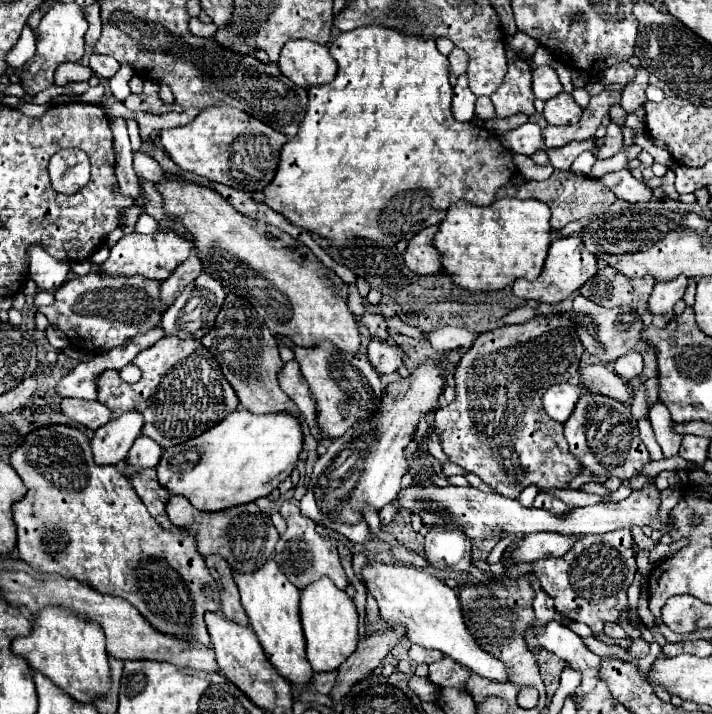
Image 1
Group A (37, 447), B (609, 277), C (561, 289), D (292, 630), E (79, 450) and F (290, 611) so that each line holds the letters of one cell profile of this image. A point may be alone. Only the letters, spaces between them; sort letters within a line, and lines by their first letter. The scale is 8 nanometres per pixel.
A E
B
C
D F

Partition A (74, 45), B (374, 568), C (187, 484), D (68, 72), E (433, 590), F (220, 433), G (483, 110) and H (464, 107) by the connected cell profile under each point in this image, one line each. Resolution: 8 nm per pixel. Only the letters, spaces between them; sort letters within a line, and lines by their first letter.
A
B E
C F
D
G
H

